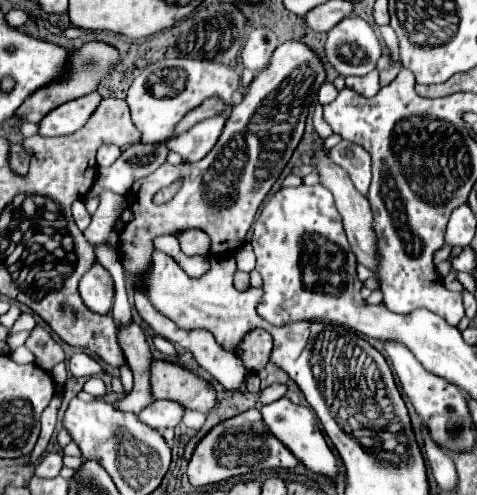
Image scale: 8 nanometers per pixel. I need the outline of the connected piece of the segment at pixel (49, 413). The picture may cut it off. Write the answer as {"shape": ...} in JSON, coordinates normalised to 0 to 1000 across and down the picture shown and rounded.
{"shape":[[[117,774],[117,798],[109,802],[109,814],[88,834],[88,875],[84,875],[84,887],[71,903],[71,911],[63,915],[63,935],[75,935],[84,927],[84,919],[96,911],[101,891],[105,891],[109,871],[113,871],[113,859],[117,859],[117,838],[122,838],[126,814],[130,814],[130,782]]]}

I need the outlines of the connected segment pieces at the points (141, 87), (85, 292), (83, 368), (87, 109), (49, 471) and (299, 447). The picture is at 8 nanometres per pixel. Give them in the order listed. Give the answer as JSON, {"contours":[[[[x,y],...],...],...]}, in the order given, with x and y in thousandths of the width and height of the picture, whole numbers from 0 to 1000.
{"contours":[[[[340,119],[323,131],[310,131],[273,172],[264,208],[277,228],[277,244],[285,248],[289,265],[298,269],[302,289],[323,289],[335,281],[348,281],[369,261],[369,248],[394,232],[394,224],[419,216],[428,200],[457,196],[474,208],[474,224],[491,216],[486,192],[503,172],[503,152],[470,131],[449,123],[423,123],[423,119]]],[[[197,535],[176,556],[176,564],[168,568],[168,600],[189,628],[197,628],[205,636],[231,636],[235,632],[239,568],[214,535]]],[[[164,709],[147,721],[147,733],[143,733],[143,749],[155,758],[155,762],[193,762],[193,758],[214,758],[222,754],[214,745],[214,737],[205,729],[197,729],[189,717],[180,717],[176,709]]],[[[184,188],[168,200],[143,204],[117,220],[109,220],[88,244],[84,244],[84,273],[92,277],[117,277],[117,273],[151,273],[176,248],[189,240],[189,232],[201,224],[210,212],[214,192],[205,188]]],[[[96,915],[92,927],[75,939],[80,964],[117,964],[130,947],[130,919],[126,915]]],[[[595,802],[595,806],[583,806],[566,818],[553,818],[545,830],[549,830],[549,846],[553,846],[558,863],[570,871],[570,879],[579,879],[625,923],[625,931],[633,931],[650,952],[671,956],[671,960],[688,960],[692,968],[700,968],[704,923],[692,911],[692,903],[688,903],[688,895],[671,871],[667,846],[650,822],[616,818],[616,814],[608,814],[604,802]]]]}

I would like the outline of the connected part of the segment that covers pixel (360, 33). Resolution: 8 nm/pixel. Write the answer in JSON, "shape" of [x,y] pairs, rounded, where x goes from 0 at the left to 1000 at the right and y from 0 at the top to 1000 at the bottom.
{"shape":[[[725,34],[683,79],[683,123],[725,152],[771,152],[801,115],[801,91],[784,59],[755,34]]]}

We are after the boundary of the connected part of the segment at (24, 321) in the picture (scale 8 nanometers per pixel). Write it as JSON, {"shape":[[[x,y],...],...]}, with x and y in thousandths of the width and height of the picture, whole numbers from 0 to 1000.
{"shape":[[[46,632],[42,640],[38,640],[38,648],[25,657],[25,673],[42,673],[42,669],[63,669],[63,665],[71,665],[75,661],[75,648],[71,648],[71,640],[67,640],[67,632]]]}

